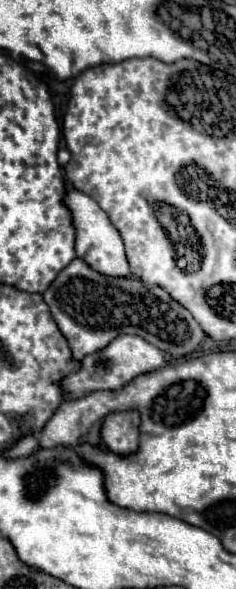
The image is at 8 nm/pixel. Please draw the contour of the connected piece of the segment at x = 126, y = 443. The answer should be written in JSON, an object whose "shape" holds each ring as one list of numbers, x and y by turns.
{"shape":[[136,412,110,414,104,418,100,434,106,446,118,454,130,454,138,448,138,424]]}

